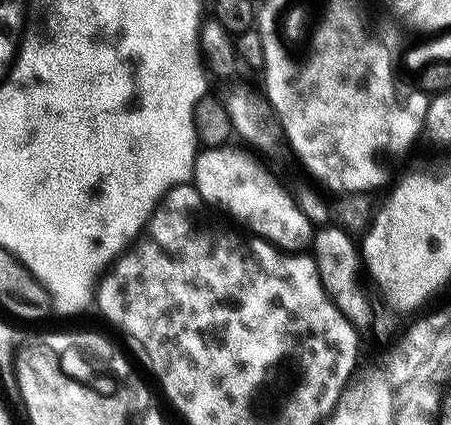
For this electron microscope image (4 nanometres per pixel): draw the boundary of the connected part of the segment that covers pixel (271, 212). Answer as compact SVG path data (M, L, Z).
M227 145L224 147L207 147L199 150L198 156L194 158L194 177L192 186L201 193L203 200L207 204L215 203L218 207L223 207L234 219L239 219L243 223L241 226L247 232L253 233L259 239L266 239L275 247L282 248L283 251L291 253L302 253L313 244L316 227L310 223L308 217L298 207L295 196L286 192L286 187L261 163L258 159L253 159L249 155L249 150L241 146Z

